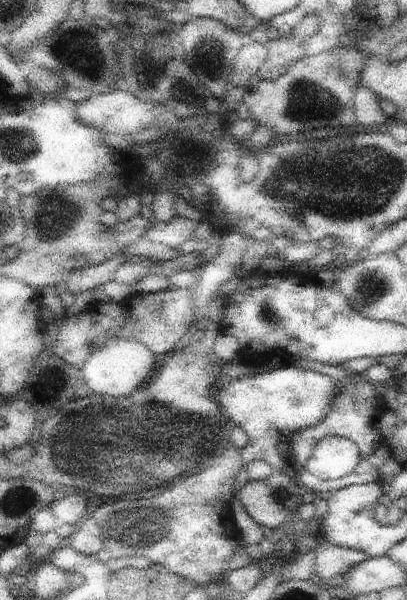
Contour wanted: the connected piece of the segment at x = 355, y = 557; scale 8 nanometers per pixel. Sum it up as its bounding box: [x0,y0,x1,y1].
[315,537,370,584]

